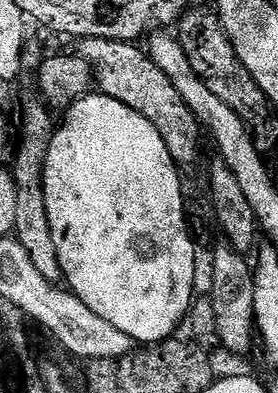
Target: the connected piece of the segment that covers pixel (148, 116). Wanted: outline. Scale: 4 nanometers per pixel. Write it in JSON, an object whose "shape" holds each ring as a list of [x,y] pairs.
{"shape":[[[84,38],[78,46],[78,57],[91,66],[97,79],[98,93],[113,100],[121,100],[121,104],[145,116],[145,120],[149,120],[149,124],[161,132],[161,140],[165,140],[165,148],[169,148],[171,159],[180,167],[186,168],[195,158],[195,145],[199,142],[199,133],[201,134],[199,120],[185,104],[185,100],[181,100],[181,92],[173,88],[169,76],[157,68],[148,51],[138,50],[140,47],[134,42],[110,42],[100,38]]]}

